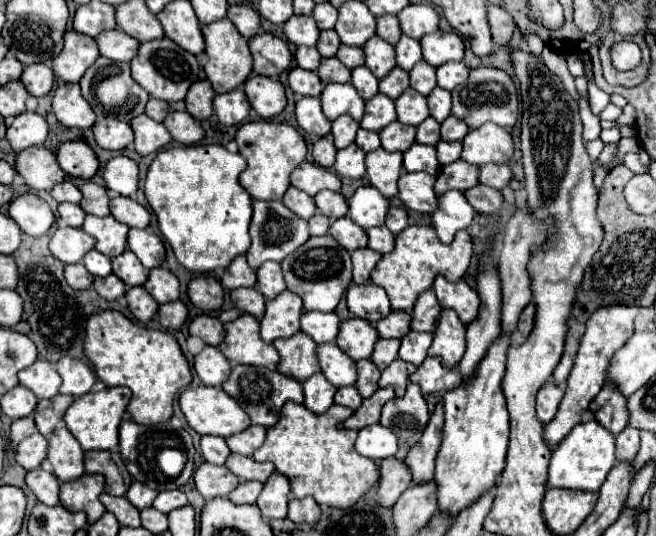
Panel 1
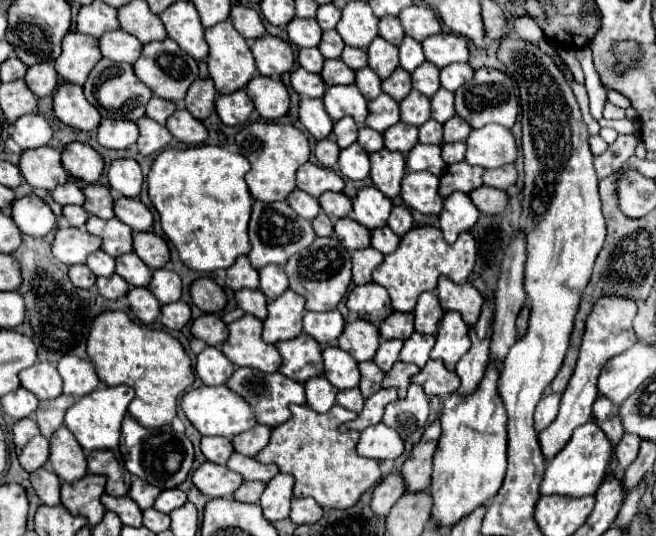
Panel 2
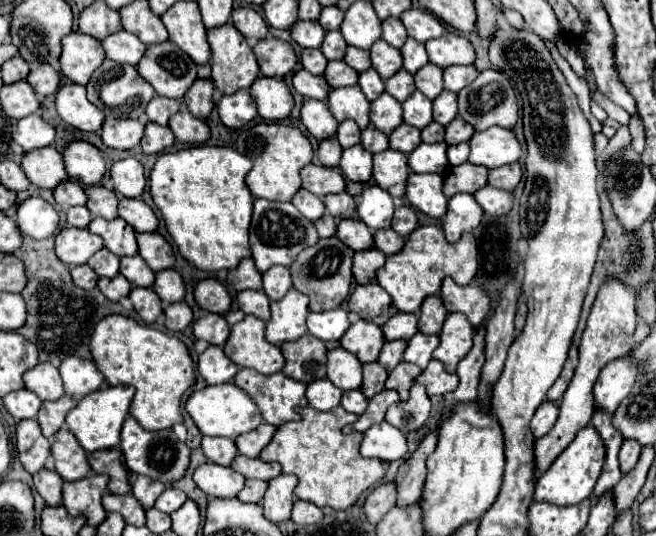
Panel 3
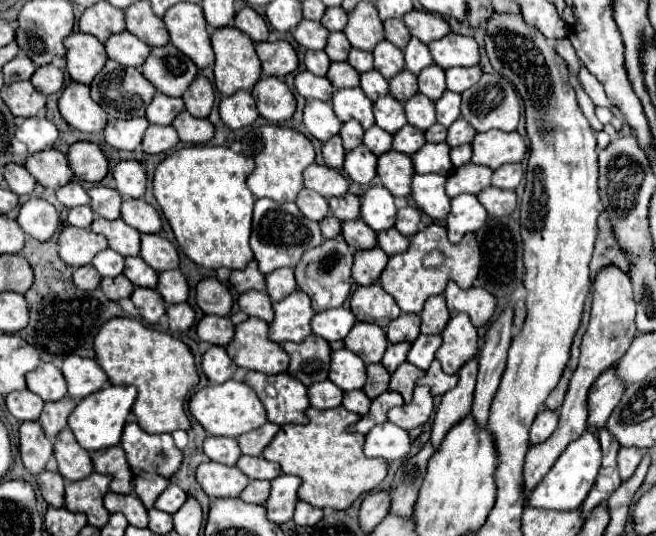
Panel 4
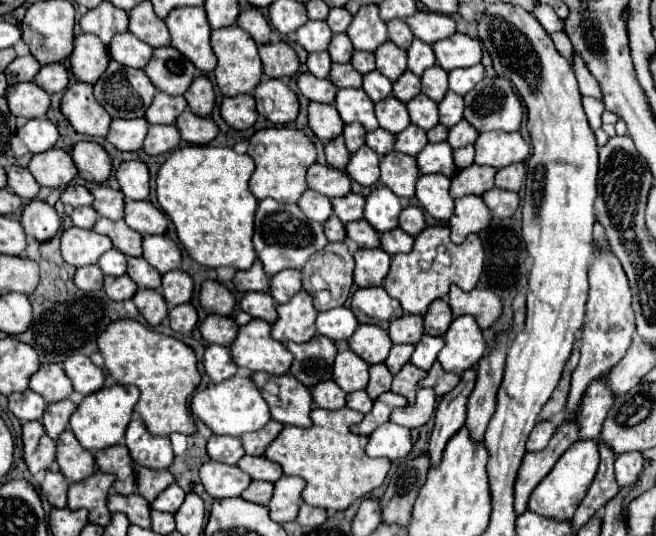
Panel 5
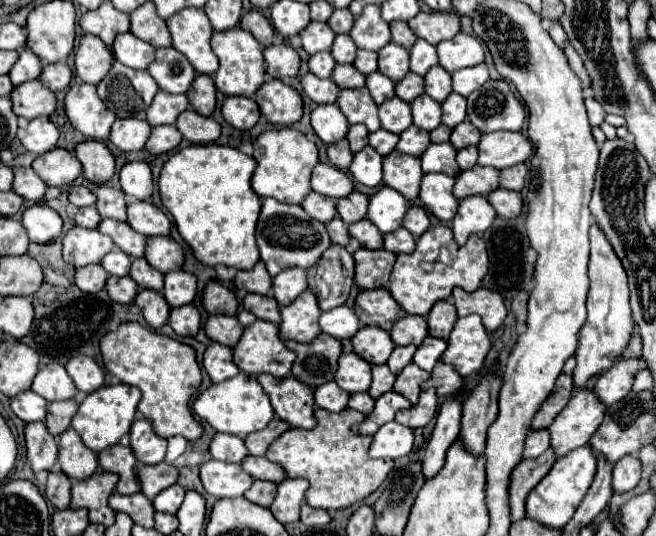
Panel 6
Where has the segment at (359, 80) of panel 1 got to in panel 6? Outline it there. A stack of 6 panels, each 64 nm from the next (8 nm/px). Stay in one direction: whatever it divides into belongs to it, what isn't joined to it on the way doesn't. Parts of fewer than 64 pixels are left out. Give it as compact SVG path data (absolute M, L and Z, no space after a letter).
M372 72L366 76L366 88L370 90L370 96L376 104L382 104L384 100L394 96L394 82L380 72Z

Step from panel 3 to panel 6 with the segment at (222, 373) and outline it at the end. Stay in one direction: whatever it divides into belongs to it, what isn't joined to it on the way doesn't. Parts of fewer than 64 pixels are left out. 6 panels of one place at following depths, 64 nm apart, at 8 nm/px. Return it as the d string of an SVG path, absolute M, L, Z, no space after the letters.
M210 344L204 352L202 364L212 382L228 380L240 372L238 366L232 362L232 348L222 344Z

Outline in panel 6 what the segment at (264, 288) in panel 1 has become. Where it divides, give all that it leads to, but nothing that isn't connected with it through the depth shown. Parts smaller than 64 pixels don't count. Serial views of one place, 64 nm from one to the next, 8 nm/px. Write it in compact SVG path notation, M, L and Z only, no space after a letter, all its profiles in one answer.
M288 268L286 272L274 276L272 280L272 294L282 306L290 304L304 290L306 290L306 270L302 268Z

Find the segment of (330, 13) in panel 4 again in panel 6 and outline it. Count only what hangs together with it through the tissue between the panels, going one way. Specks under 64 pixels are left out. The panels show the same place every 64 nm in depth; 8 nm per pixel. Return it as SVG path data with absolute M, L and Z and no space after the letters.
M334 10L330 20L328 20L328 26L336 32L336 34L346 34L350 32L354 24L354 16L350 14L350 10Z

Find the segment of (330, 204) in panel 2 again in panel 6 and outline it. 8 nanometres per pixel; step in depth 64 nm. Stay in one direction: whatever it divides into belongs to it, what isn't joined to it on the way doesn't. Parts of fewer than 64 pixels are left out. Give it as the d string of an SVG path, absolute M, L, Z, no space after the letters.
M352 192L346 198L336 200L336 210L338 216L344 220L344 224L352 224L366 218L366 208L368 208L368 196L360 192Z

